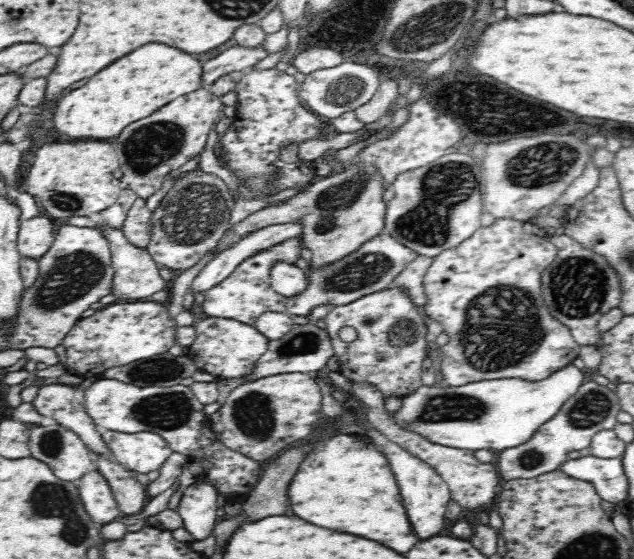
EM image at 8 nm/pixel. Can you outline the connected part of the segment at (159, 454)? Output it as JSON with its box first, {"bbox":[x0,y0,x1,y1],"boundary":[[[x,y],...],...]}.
{"bbox":[102,430,173,474],"boundary":[[[102,430],[102,437],[114,460],[135,474],[159,470],[173,452],[169,443],[152,431],[122,433]]]}

